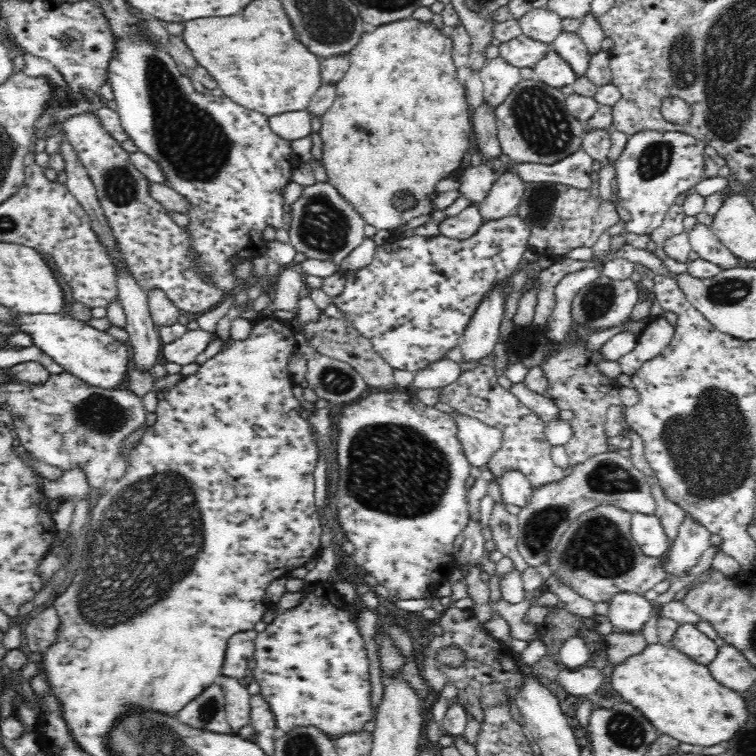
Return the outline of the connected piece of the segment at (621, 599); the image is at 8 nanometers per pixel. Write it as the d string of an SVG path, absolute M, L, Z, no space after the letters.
M620 593L610 602L607 616L615 633L641 634L652 616L652 609L644 595Z

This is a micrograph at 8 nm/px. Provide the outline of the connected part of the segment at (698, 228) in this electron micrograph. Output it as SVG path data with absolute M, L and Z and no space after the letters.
M697 223L692 226L692 230L686 233L691 244L691 250L698 252L698 256L718 264L724 270L738 268L738 259L719 241L709 226Z

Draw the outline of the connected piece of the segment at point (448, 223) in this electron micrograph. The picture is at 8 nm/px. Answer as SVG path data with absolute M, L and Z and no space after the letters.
M479 204L469 205L462 210L458 216L448 217L444 222L440 222L439 230L441 234L454 240L466 240L478 232L478 228L486 220L482 217Z

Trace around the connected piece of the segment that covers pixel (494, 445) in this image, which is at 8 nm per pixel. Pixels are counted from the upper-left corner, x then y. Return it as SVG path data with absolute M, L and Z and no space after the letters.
M456 409L450 417L456 425L456 436L468 462L480 469L486 468L491 454L499 448L501 432Z

